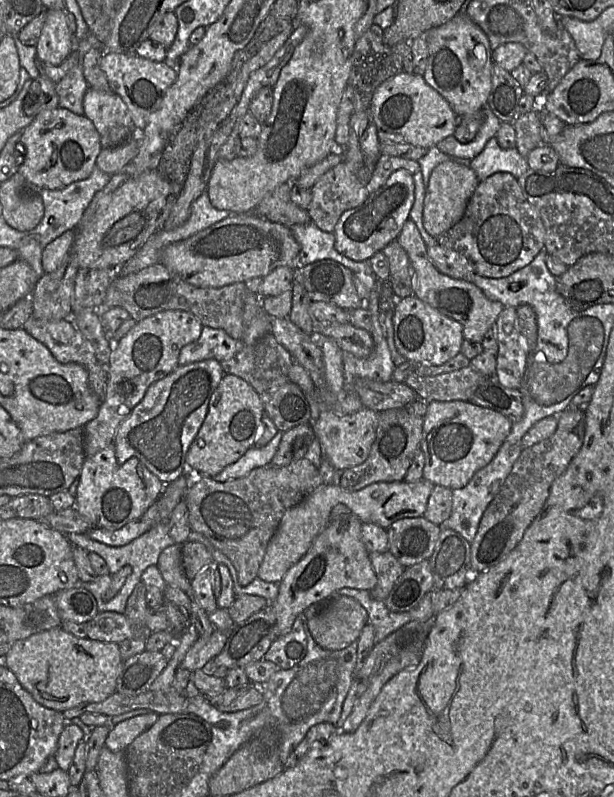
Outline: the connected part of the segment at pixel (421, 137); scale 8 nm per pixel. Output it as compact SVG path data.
M404 70L384 81L375 90L370 110L377 127L378 139L381 143L406 143L430 148L436 146L444 138L453 135L455 131L457 114L448 101L427 84L423 75L407 73Z

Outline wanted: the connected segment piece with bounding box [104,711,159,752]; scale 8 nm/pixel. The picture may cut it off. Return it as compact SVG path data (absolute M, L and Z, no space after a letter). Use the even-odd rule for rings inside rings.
M149 713L131 717L111 727L104 746L113 752L125 751L141 733L148 730L158 719L159 714Z

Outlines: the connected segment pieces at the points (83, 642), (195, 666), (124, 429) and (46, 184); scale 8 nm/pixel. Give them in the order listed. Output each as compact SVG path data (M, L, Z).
M61 626L18 640L7 652L6 667L11 670L33 699L44 707L63 712L82 703L102 702L116 691L123 660L119 644L78 638Z
M216 629L209 637L199 637L186 653L180 667L195 671L211 663L224 647L229 633Z
M210 358L178 365L171 373L153 382L117 428L114 446L118 463L137 457L164 484L187 472L188 449L205 419L211 395L224 374L221 362Z
M56 107L36 115L22 130L21 143L24 158L18 168L19 174L37 188L60 189L75 181L87 178L96 167L102 150L100 136L93 122L85 115Z

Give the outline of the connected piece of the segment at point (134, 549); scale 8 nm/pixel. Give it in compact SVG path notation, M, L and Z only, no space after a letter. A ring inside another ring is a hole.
M168 520L158 522L150 530L122 546L109 546L91 539L86 534L69 533L66 535L73 546L80 547L87 552L94 552L101 556L107 563L109 569L108 574L97 575L90 582L80 581L76 587L83 587L93 594L97 601L99 612L114 611L121 614L124 614L128 597L131 595L134 587L141 581L141 576L145 569L151 565L156 565L162 550L176 543L169 534ZM124 566L130 566L132 568L131 574L128 575L119 592L111 600L104 601L104 594L110 587L113 576Z

